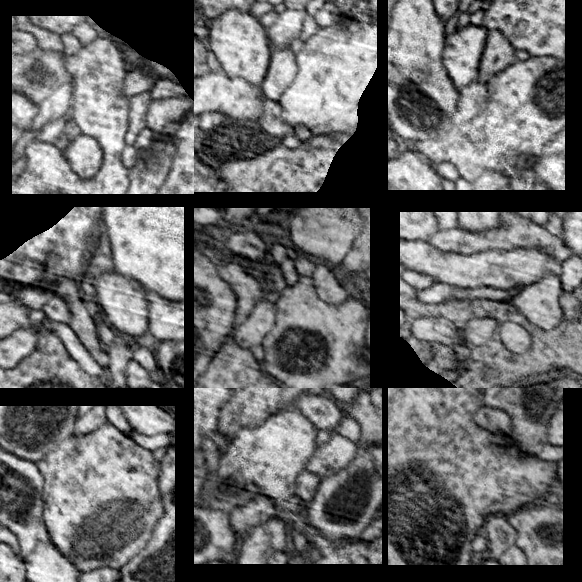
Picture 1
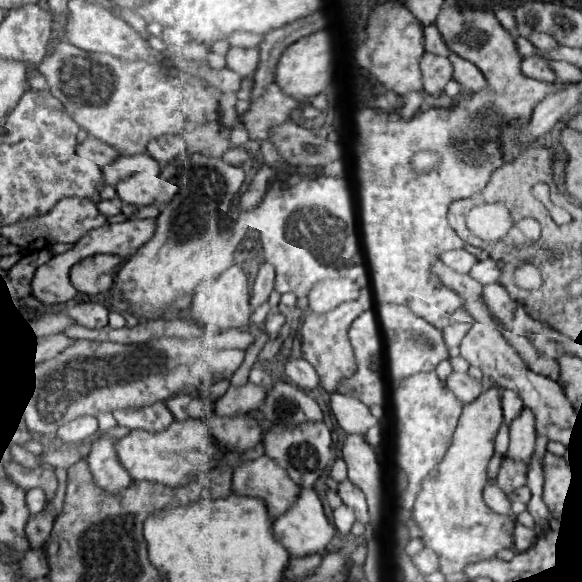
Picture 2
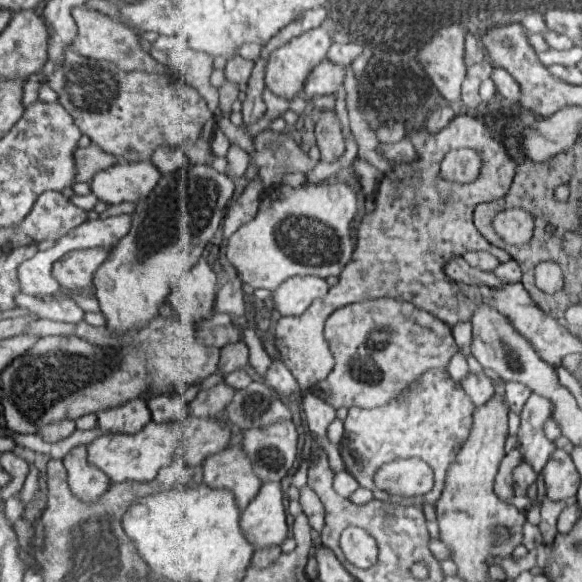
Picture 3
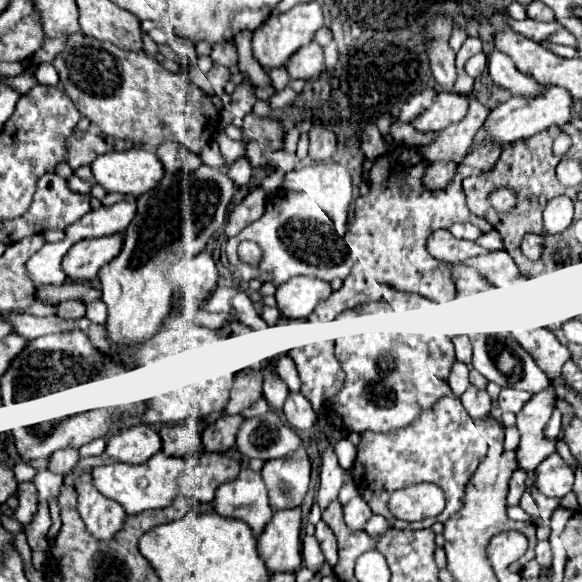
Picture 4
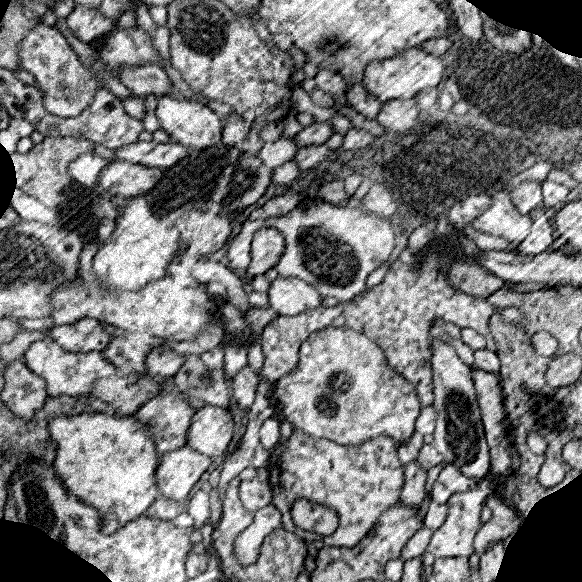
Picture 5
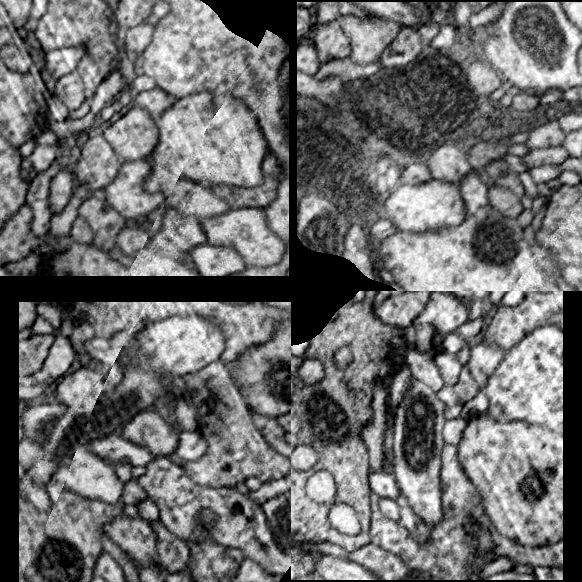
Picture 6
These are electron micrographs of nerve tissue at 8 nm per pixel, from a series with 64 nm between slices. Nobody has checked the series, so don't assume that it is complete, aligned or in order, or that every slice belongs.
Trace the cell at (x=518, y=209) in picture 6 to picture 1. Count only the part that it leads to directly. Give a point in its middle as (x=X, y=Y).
(x=284, y=31)

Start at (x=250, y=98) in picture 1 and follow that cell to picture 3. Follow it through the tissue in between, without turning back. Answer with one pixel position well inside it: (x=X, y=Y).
(x=326, y=79)

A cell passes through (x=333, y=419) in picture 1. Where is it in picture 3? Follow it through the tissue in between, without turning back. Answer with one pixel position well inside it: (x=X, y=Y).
(x=88, y=483)

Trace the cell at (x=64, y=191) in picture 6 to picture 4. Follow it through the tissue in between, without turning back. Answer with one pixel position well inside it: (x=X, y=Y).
(x=299, y=413)

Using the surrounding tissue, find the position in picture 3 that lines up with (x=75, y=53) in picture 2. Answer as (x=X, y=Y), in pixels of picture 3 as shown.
(x=77, y=58)

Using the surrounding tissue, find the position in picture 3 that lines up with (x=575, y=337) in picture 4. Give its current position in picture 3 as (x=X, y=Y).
(x=577, y=325)

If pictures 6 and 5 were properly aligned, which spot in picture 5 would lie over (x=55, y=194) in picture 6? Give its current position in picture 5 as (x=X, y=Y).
(x=247, y=394)

